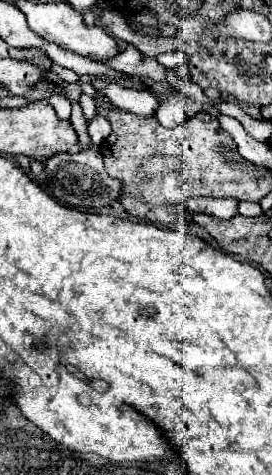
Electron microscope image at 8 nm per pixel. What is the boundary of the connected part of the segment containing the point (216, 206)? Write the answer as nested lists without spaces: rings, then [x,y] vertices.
[[[190,198],[188,210],[190,212],[206,212],[214,218],[232,218],[236,214],[238,202],[234,198]]]

